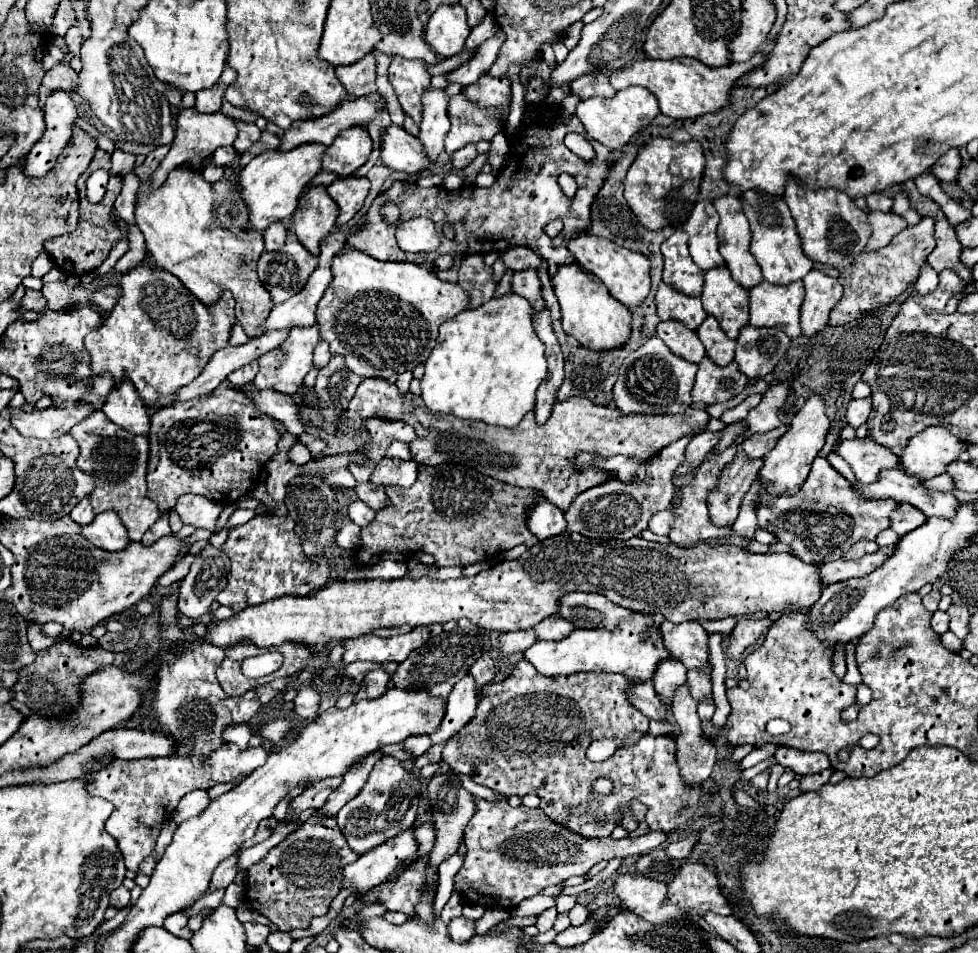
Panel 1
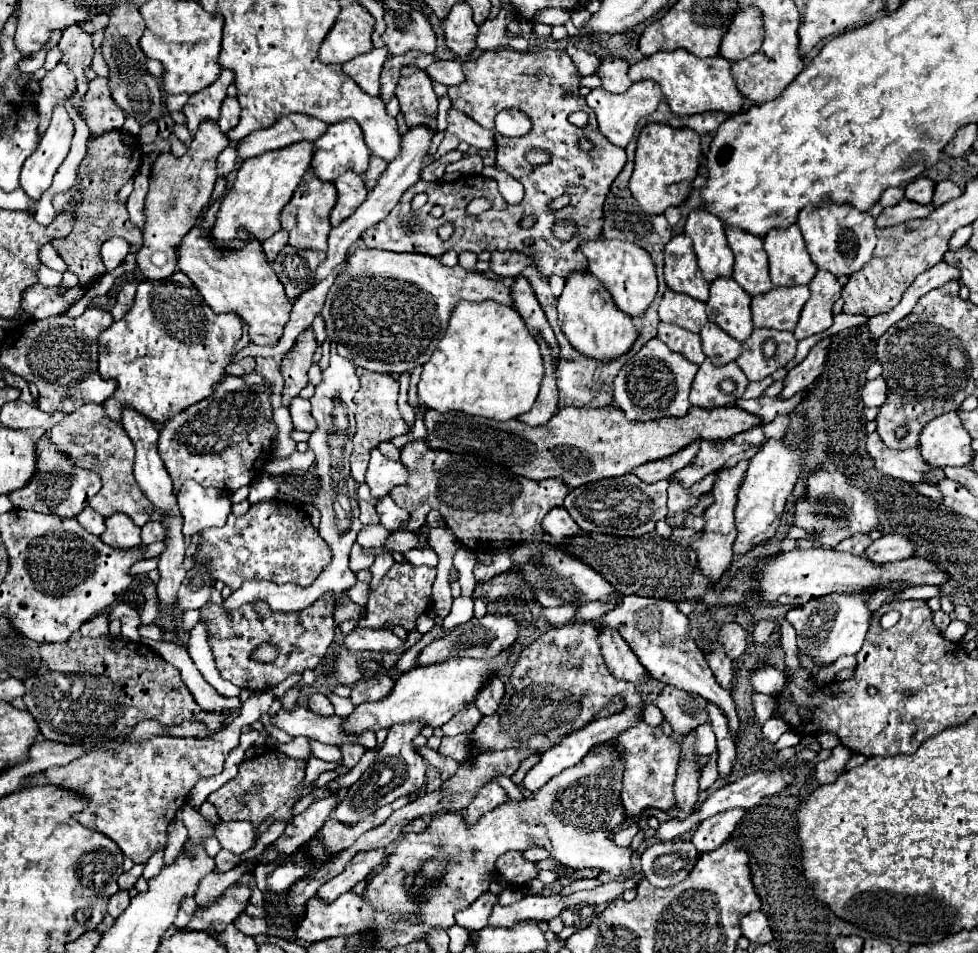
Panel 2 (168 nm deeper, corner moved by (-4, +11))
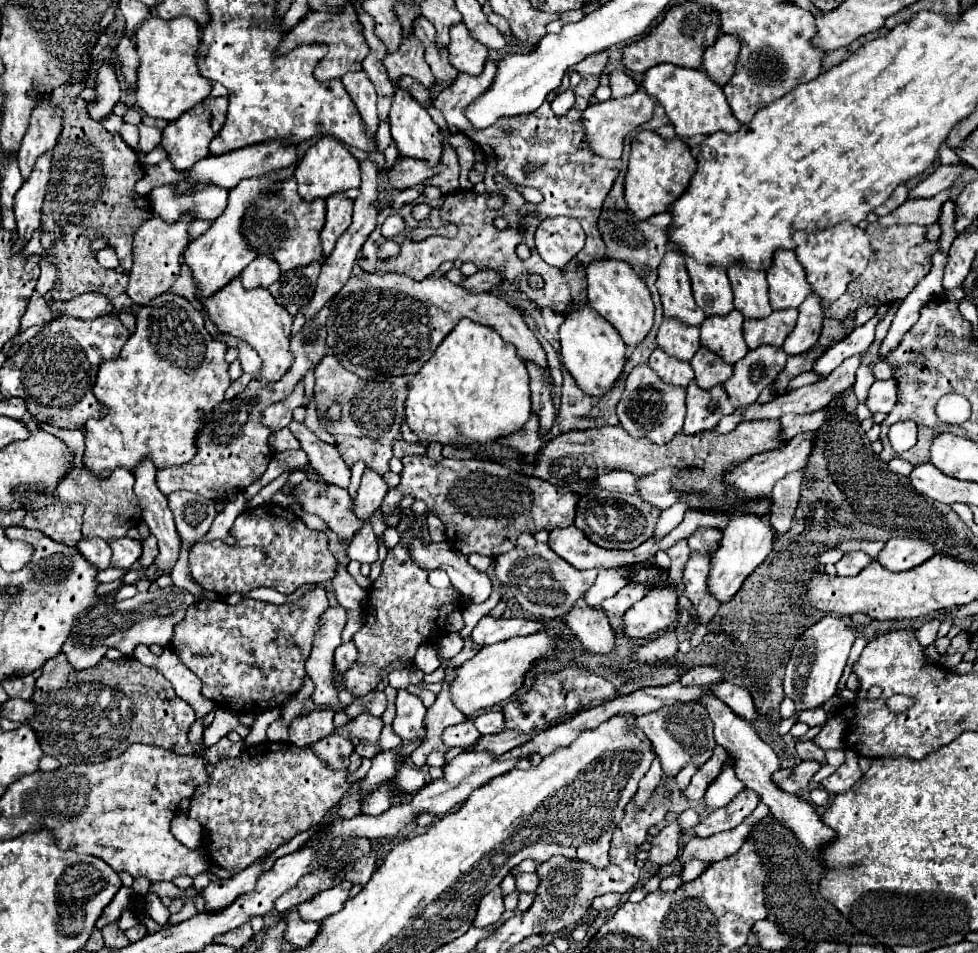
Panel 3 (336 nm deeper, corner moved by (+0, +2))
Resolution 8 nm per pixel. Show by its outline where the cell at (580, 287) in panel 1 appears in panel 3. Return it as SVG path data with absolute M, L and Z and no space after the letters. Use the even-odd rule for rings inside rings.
M588 304L580 310L574 308L568 314L564 314L564 322L558 328L558 336L562 344L562 364L586 394L602 396L608 390L608 386L612 386L622 374L626 364L624 340L620 338L618 330L612 328L610 322L596 314Z

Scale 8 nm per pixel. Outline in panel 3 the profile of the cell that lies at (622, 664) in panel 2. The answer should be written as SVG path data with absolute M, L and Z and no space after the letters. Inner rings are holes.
M580 600L566 616L566 624L586 650L592 654L614 656L614 630L610 628L608 618L604 618L600 608L590 608L584 604L584 600Z

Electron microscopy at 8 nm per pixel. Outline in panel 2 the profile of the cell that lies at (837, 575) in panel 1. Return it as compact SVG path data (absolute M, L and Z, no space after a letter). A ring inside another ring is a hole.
M884 535L876 539L864 553L874 563L890 563L890 561L902 561L914 555L914 545L904 535Z

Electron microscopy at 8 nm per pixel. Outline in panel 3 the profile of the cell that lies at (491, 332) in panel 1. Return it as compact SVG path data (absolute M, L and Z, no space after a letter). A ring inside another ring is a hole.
M470 318L460 320L454 330L442 340L434 356L414 376L406 398L406 420L410 430L418 434L418 440L440 444L470 444L492 442L520 430L530 418L530 378L516 348L500 338L500 334Z

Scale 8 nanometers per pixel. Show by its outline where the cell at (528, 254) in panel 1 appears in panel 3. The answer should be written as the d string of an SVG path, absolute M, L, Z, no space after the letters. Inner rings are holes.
M478 270L474 276L466 278L462 282L462 286L472 292L486 292L486 290L498 286L500 282L502 282L502 278L500 278L500 274L496 274L496 270Z

